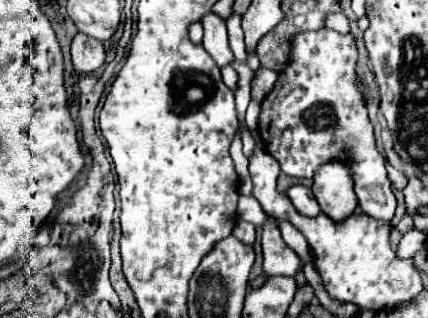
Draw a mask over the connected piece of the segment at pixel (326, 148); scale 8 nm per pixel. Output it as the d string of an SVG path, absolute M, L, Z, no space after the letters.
M316 29L296 33L290 39L290 53L284 69L278 73L278 81L274 89L262 101L262 111L258 119L258 133L266 143L266 151L280 163L282 171L296 179L312 179L318 167L324 163L340 161L350 169L354 179L354 191L358 195L358 205L366 215L372 215L380 221L392 221L394 217L394 193L390 189L390 181L386 175L386 159L378 153L374 143L372 123L368 119L366 101L356 83L356 43L354 37L336 33L332 29Z

